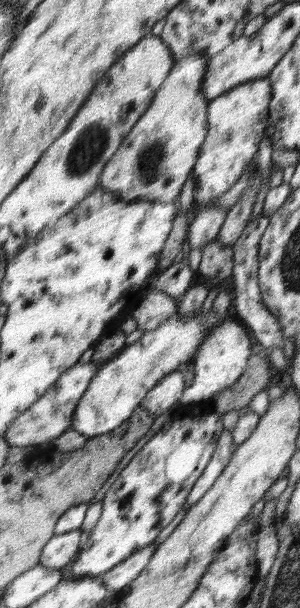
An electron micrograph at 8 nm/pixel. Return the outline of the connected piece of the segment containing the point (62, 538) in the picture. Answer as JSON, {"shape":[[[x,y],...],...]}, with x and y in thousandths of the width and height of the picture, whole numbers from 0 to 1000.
{"shape":[[[240,870],[227,877],[190,878],[143,903],[133,928],[180,938],[210,934],[247,916],[267,896],[267,872]]]}

